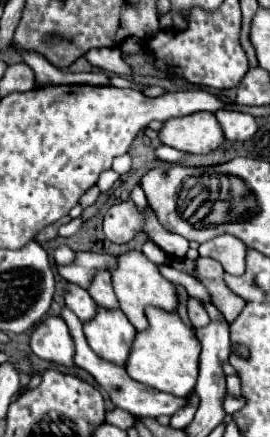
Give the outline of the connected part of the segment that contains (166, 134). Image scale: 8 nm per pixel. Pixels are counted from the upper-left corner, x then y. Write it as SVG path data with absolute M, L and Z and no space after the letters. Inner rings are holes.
M197 112L181 118L165 120L159 130L159 140L189 154L209 154L223 144L221 126L211 112Z

